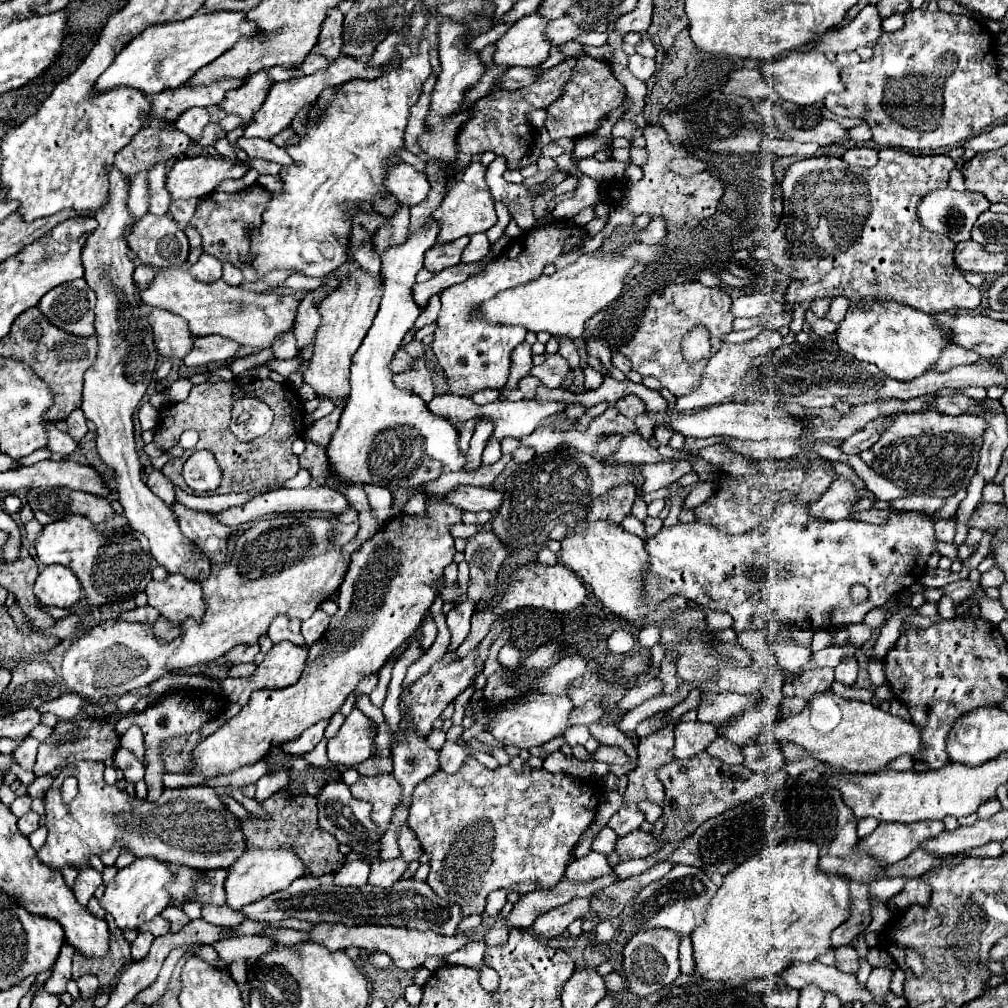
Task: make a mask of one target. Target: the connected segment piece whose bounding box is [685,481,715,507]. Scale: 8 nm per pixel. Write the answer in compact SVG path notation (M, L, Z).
M705 481L705 483L701 483L691 495L689 495L689 499L685 499L685 507L695 507L695 505L701 505L705 499L709 499L711 495L715 493L715 489L713 489L713 483L711 481Z

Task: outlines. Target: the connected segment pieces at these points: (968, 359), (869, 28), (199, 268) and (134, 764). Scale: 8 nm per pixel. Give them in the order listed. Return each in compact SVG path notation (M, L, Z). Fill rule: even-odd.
M951 345L941 353L939 361L937 361L937 371L949 371L957 365L971 365L971 363L977 363L981 357L977 353L971 353L959 345Z
M867 5L847 27L825 33L817 41L817 49L821 53L855 51L857 47L873 47L881 35L883 35L883 29L881 29L881 17L877 7Z
M203 253L199 261L191 267L191 275L203 283L211 283L221 277L221 261L217 257Z
M119 747L117 753L113 755L113 761L115 761L115 765L123 771L123 775L125 775L127 781L135 781L135 783L137 783L137 781L143 779L145 767L143 767L143 763L133 755L133 751Z

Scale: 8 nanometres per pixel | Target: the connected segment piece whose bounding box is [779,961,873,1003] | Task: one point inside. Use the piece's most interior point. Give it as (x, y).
(845, 986)

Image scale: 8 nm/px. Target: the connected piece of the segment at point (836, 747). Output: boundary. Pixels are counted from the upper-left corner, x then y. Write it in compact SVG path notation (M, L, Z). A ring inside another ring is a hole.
M833 691L815 695L799 715L791 715L775 725L761 737L761 743L793 741L813 753L819 761L847 773L877 773L887 769L891 761L901 755L917 757L925 745L919 733L919 725L893 717L891 713L875 707L873 703L841 699Z

